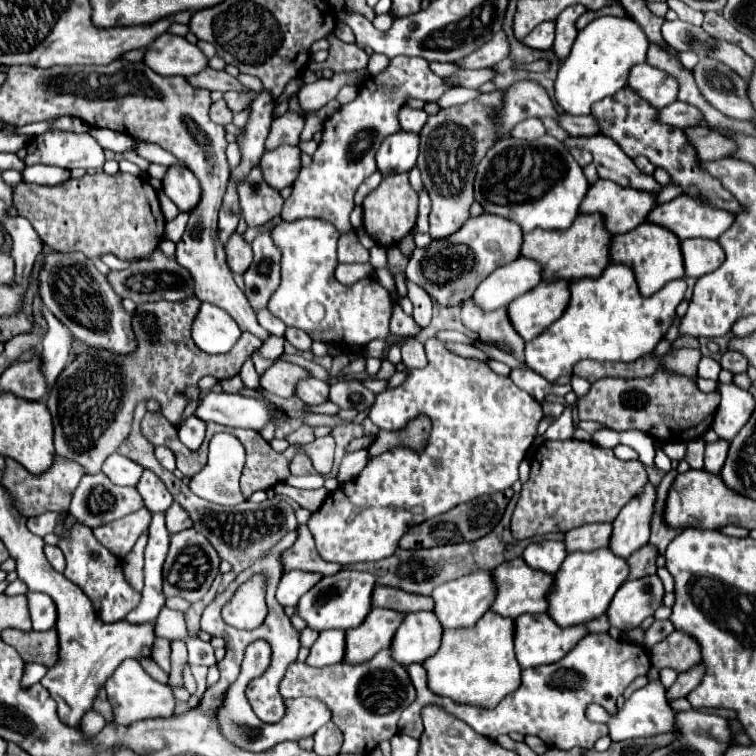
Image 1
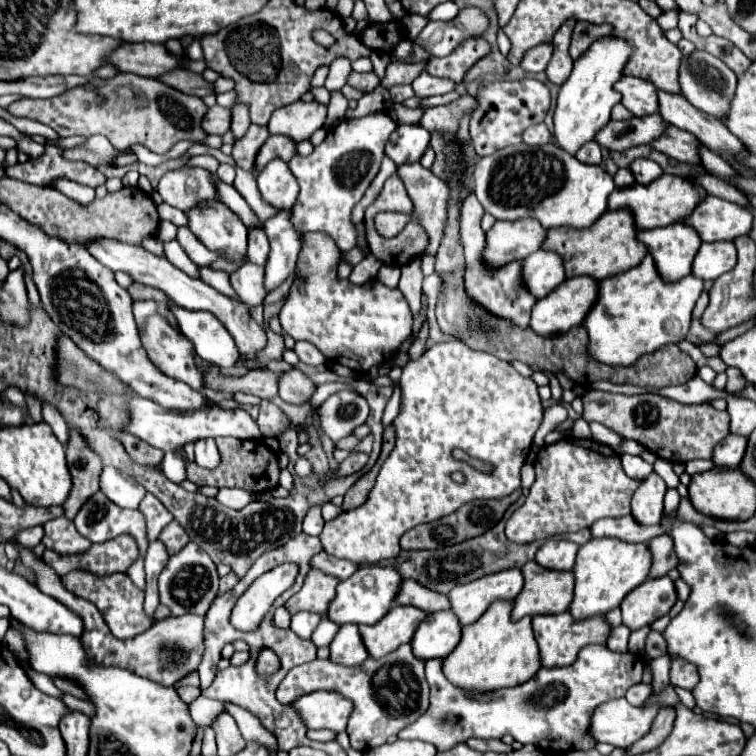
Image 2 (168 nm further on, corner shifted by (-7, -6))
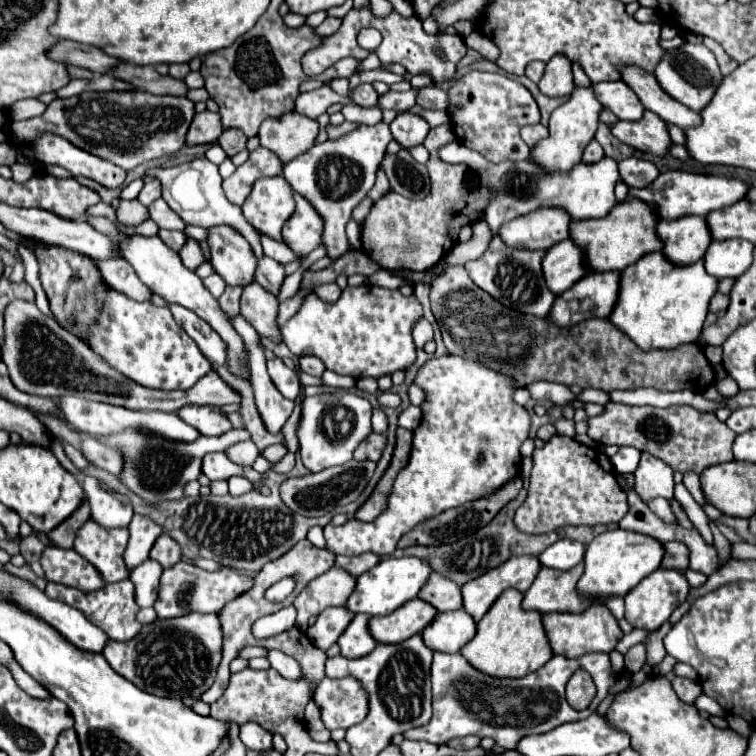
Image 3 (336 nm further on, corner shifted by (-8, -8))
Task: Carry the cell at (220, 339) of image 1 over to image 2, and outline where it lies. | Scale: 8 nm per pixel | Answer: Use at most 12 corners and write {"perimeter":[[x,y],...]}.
{"perimeter":[[168,300],[196,354],[218,368],[238,362],[228,330],[210,312]]}

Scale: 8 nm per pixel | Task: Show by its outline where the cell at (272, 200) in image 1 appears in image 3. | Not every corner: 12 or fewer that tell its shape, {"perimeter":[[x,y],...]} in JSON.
{"perimeter":[[269,256],[259,258],[255,280],[277,296],[283,266]]}

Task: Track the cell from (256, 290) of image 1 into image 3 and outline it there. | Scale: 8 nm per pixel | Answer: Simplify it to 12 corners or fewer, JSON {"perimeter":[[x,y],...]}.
{"perimeter":[[299,194],[281,236],[297,258],[321,244],[323,222]]}

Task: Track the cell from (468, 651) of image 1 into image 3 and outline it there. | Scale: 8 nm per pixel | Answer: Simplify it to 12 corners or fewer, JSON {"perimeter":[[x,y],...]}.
{"perimeter":[[509,588],[461,656],[493,678],[523,678],[553,652],[541,614]]}

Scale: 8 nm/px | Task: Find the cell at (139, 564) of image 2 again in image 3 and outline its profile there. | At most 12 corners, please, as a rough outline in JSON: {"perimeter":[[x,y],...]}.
{"perimeter":[[89,518],[73,550],[107,582],[131,574],[123,560],[129,528]]}

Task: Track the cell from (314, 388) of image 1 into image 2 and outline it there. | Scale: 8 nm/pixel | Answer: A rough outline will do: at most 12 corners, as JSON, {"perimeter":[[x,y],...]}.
{"perimeter":[[298,368],[280,374],[278,394],[308,404],[316,386]]}

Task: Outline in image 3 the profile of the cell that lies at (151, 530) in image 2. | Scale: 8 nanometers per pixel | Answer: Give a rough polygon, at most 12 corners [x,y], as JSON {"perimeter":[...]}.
{"perimeter":[[135,514],[125,550],[127,568],[145,558],[163,528]]}

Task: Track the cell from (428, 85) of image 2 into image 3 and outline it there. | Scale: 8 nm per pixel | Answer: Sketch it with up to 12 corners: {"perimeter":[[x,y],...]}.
{"perimeter":[[419,88],[387,92],[379,98],[379,108],[407,110],[415,106]]}

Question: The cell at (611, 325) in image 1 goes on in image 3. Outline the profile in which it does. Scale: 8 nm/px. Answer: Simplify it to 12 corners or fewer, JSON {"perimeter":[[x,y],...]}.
{"perimeter":[[651,252],[609,318],[639,348],[699,338],[717,278]]}

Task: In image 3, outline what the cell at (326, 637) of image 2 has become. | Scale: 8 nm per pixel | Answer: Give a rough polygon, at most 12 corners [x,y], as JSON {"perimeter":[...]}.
{"perimeter":[[327,608],[309,626],[307,636],[321,650],[337,642],[353,616]]}

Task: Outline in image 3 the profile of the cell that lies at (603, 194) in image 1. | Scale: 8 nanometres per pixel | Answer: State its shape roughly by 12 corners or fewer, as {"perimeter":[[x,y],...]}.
{"perimeter":[[663,172],[629,196],[657,218],[707,216],[747,194],[733,178]]}

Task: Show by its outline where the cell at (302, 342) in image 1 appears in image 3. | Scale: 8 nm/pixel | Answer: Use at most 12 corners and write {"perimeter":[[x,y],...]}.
{"perimeter":[[299,356],[299,368],[319,376],[325,364],[315,356]]}

